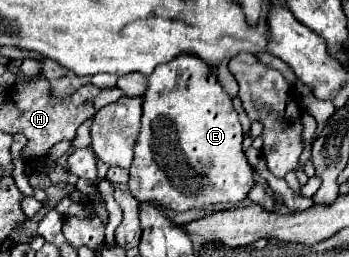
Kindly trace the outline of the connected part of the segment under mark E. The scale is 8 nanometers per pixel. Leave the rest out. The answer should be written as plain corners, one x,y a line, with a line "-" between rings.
178,55
148,77
140,135
128,187
140,203
188,211
208,205
238,207
252,187
254,171
242,149
242,125
216,73
194,55

